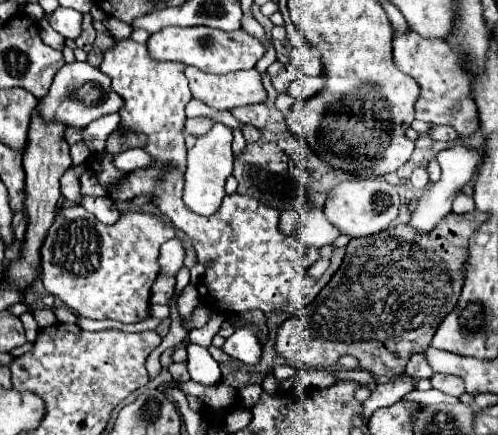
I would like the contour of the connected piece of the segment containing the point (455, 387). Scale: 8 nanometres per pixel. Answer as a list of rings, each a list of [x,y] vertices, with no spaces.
[[[435,374],[431,378],[431,384],[433,384],[433,388],[437,388],[449,396],[461,396],[465,392],[463,380],[457,376],[451,376],[451,374]]]

